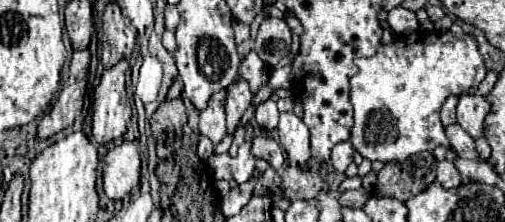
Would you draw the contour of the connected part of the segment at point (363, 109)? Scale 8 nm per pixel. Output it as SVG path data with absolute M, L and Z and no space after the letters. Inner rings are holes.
M415 31L415 33L411 33L407 39L403 39L403 41L395 41L395 43L389 43L389 45L379 43L377 53L375 53L373 57L359 57L359 59L355 59L355 65L359 67L359 73L351 79L351 95L349 95L349 97L351 97L351 105L353 105L353 109L355 109L355 123L353 123L353 127L351 127L351 145L353 145L353 149L355 149L357 153L361 153L363 159L381 161L381 163L405 163L411 155L423 153L423 151L433 151L433 149L439 147L439 145L451 149L449 143L447 143L445 129L441 127L441 121L439 121L441 105L445 103L447 95L455 95L455 91L467 93L467 89L479 87L479 83L481 83L481 81L485 79L485 75L487 75L487 67L485 67L483 55L479 53L477 39L471 37L469 33L465 33L465 35L459 39L459 37L457 37L455 33L451 33L451 31L439 31L439 33L437 33L437 31Z

